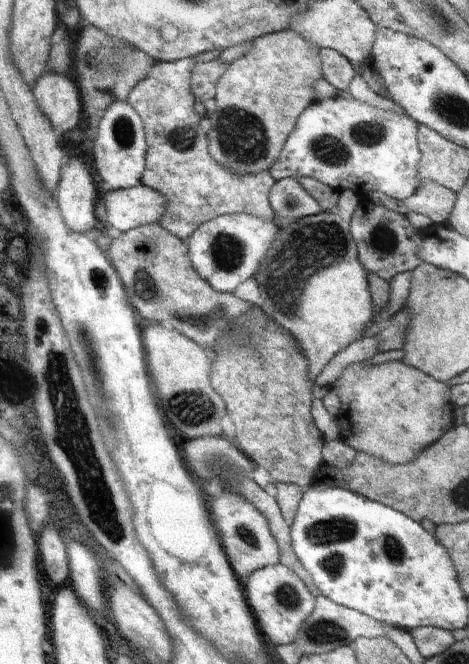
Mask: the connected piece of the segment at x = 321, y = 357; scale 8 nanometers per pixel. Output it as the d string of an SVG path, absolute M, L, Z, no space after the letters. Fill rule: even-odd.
M334 211L286 220L253 276L258 283L260 296L264 299L262 310L274 316L275 321L295 337L307 358L311 381L316 380L336 353L366 337L368 327L375 323L375 306L369 291L367 270L359 261L357 244L350 233L348 222L340 216L334 216Z

